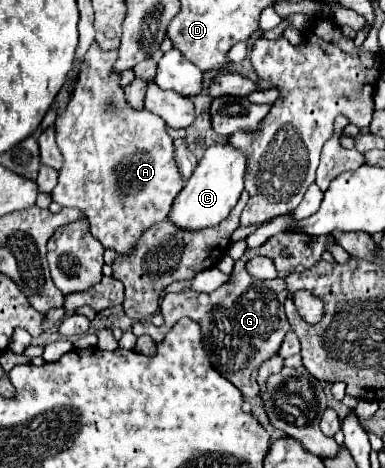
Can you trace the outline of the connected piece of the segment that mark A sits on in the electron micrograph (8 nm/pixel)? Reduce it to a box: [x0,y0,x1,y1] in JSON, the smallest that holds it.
[52,44,184,254]

